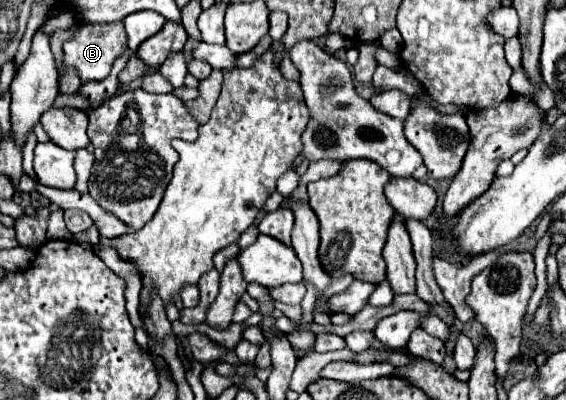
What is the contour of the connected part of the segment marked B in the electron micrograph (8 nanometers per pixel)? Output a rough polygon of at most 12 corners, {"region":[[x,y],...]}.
{"region":[[121,21],[79,23],[63,65],[101,81],[127,47]]}

